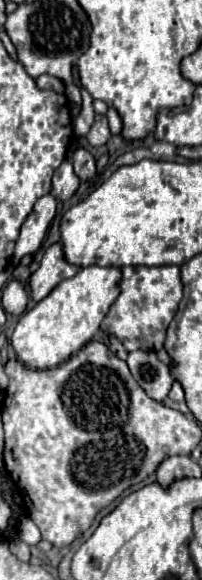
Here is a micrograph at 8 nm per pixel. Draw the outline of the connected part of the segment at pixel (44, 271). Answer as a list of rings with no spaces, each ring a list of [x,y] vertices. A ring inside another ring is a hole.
[[[60,242],[52,244],[50,248],[46,248],[44,258],[40,262],[40,268],[30,276],[30,292],[32,298],[38,302],[44,296],[48,296],[52,292],[52,288],[56,288],[64,278],[70,278],[78,272],[78,266],[72,266],[66,262],[64,258],[64,248]]]

